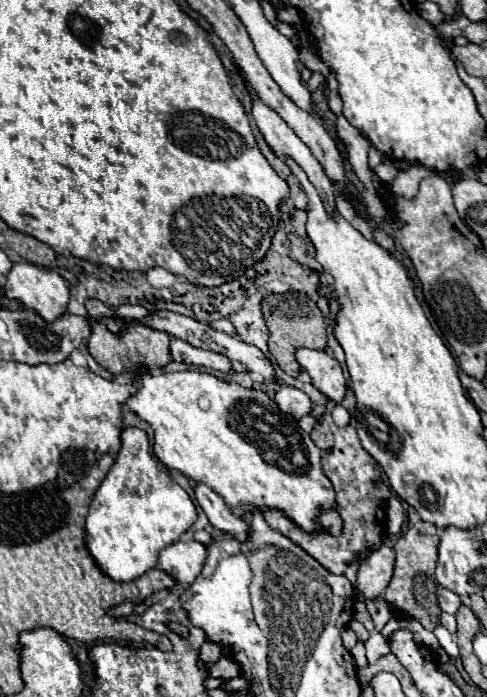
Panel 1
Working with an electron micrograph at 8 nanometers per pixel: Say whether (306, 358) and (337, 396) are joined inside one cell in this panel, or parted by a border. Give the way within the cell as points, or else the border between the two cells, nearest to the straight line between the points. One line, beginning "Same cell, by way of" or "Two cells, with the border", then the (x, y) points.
Same cell, by way of (321, 384)

